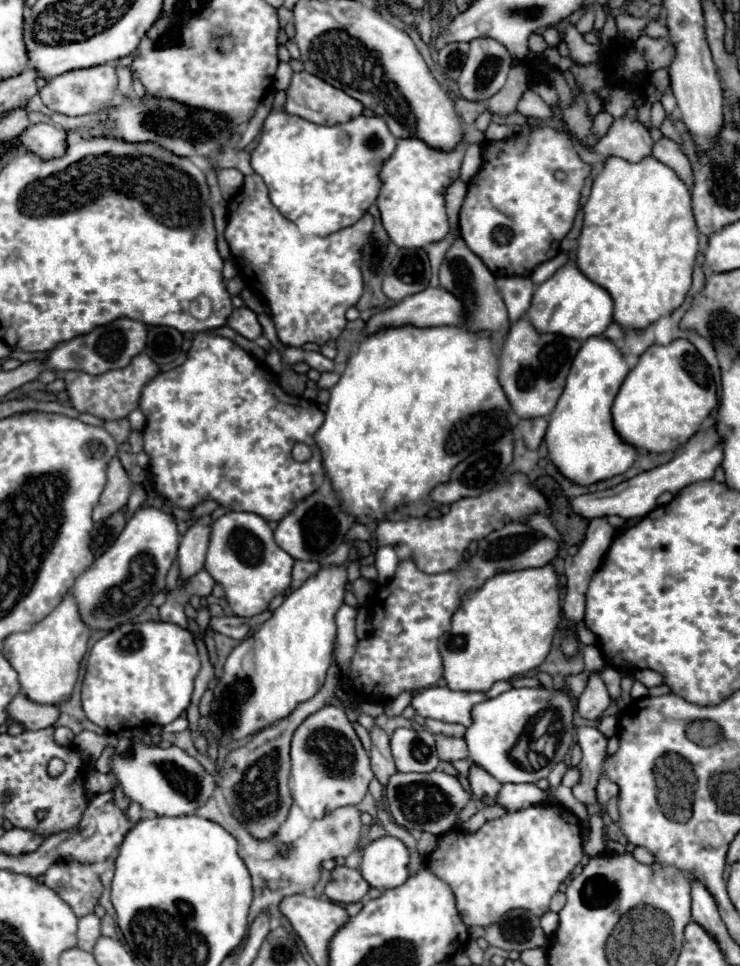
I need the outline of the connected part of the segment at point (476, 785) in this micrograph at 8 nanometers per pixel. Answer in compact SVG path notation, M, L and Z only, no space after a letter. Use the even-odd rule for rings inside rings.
M472 764L468 780L470 780L470 788L472 788L474 796L484 802L492 802L496 798L496 792L500 792L500 788L502 788L502 784L496 778L492 778L488 772L484 772L476 764Z

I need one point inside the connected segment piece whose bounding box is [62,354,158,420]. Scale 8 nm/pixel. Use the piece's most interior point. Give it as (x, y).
(113, 395)

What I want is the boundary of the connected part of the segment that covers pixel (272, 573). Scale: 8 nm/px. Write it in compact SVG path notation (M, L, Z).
M226 512L212 524L206 552L206 572L224 588L226 602L236 616L252 618L268 608L270 600L290 588L292 556L272 536L268 522L252 512Z

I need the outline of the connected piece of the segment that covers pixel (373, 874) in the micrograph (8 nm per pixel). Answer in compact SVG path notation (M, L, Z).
M392 836L378 838L364 848L360 872L372 888L388 890L406 882L408 874L408 848Z

